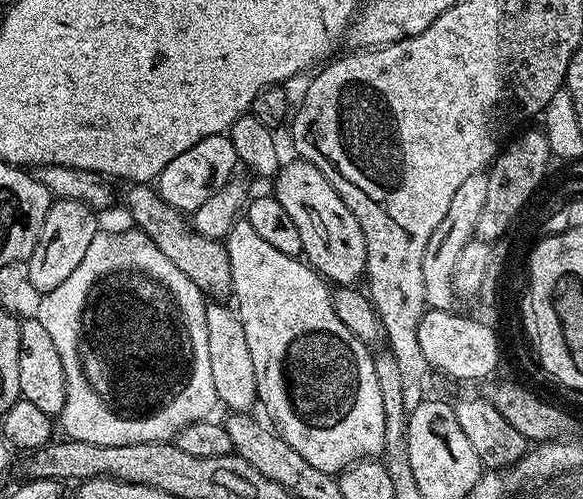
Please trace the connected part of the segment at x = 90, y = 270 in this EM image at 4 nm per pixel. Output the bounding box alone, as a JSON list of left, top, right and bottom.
[37,226,217,446]

